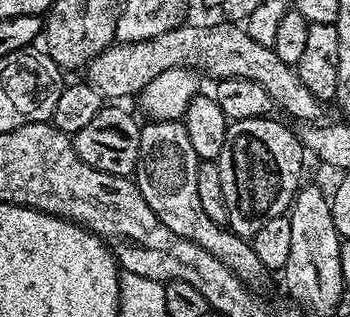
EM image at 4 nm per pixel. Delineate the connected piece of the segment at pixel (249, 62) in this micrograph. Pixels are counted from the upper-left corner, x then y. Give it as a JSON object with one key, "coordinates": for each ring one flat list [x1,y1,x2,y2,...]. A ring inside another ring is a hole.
{"coordinates":[[183,23,172,31,168,31,164,35,156,35,147,41,123,41,109,45,100,55,96,55,96,59,92,59,89,65,85,66,84,80,92,87,96,87,96,91,100,91,103,99,118,99,114,97,133,98,144,87,148,87,148,83,152,83,152,79,156,79,156,75,161,75,162,72,168,71,172,67,193,69,202,75,207,73,208,76,214,77,213,79,224,77,252,79,252,83,260,83,260,87,264,87,264,91,268,91,275,106,279,110,282,108,288,116,295,117,298,121,310,121,306,123,317,122,319,120,317,117,324,109,323,102,314,97,312,91,308,91,308,87,304,87,304,79,300,79,297,68,284,63,284,59,280,59,280,55,276,55,273,48,264,47,264,43,256,43,256,39,252,39,252,35,248,35,241,24,221,24,189,25,189,23]]}

